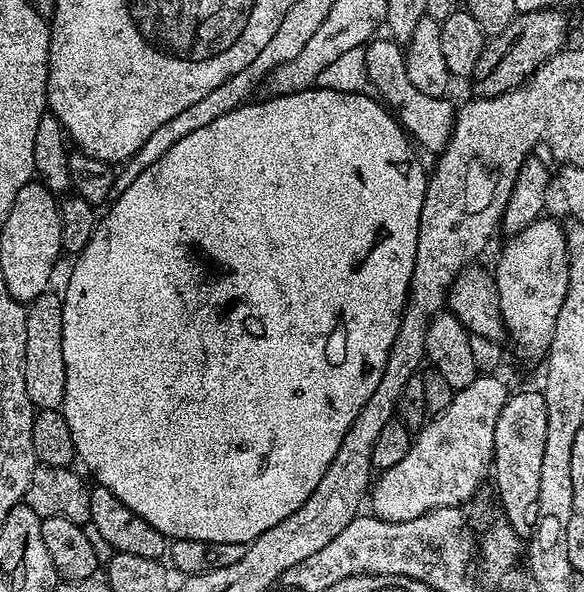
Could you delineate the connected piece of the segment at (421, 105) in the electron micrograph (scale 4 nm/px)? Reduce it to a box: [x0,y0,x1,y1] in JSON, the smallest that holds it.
[364,36,455,154]

